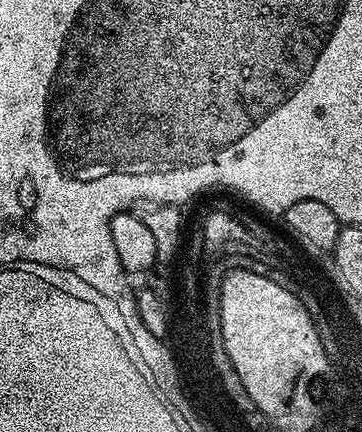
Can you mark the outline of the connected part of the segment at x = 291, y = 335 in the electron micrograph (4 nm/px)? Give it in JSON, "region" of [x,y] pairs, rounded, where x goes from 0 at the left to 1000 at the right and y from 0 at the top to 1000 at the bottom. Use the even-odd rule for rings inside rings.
{"region":[[[663,618],[663,620],[641,620],[627,632],[622,632],[619,641],[610,644],[610,762],[613,762],[613,792],[622,796],[622,808],[627,813],[627,822],[638,831],[638,840],[649,850],[649,859],[660,868],[663,875],[677,875],[677,894],[685,896],[699,907],[699,921],[710,926],[710,931],[724,938],[724,944],[743,947],[749,961],[760,961],[762,956],[785,958],[790,954],[787,944],[798,938],[798,926],[809,919],[809,907],[820,900],[820,889],[829,887],[831,880],[840,877],[862,877],[873,863],[892,863],[898,861],[898,824],[890,822],[881,810],[887,810],[887,799],[876,796],[876,778],[881,778],[881,766],[870,766],[865,762],[865,752],[854,755],[854,731],[843,727],[843,720],[848,718],[845,711],[840,711],[837,701],[820,697],[820,688],[804,678],[796,669],[790,669],[790,662],[773,660],[765,653],[754,653],[746,644],[732,641],[721,632],[702,630],[696,620],[688,618]]]}

